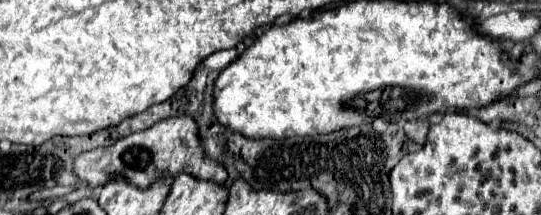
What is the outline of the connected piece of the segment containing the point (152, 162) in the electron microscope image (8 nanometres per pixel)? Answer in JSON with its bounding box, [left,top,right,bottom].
[74,116,228,190]

